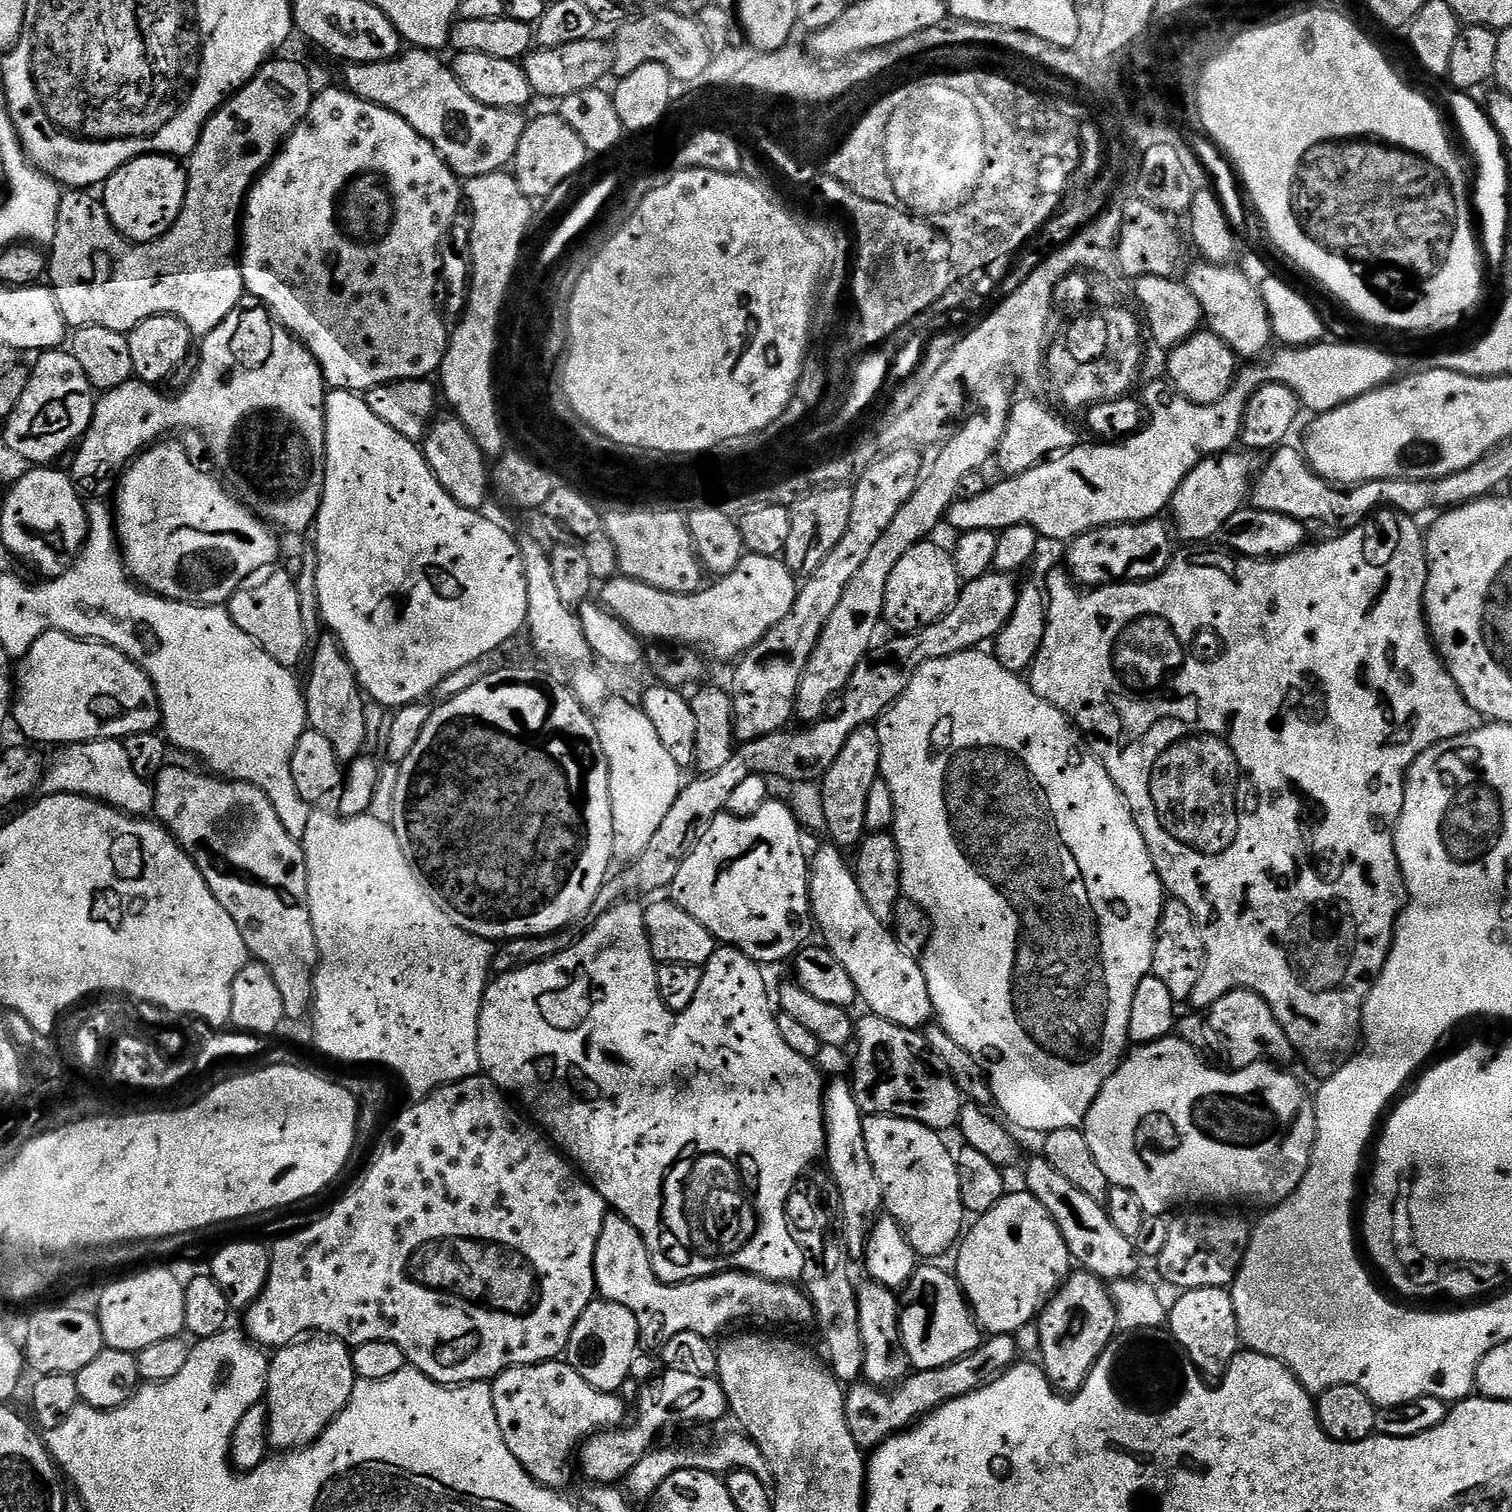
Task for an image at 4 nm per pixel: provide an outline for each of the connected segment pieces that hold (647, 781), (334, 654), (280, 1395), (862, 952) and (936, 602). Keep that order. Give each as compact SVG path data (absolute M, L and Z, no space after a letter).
M609 698L594 719L610 774L610 802L614 814L612 855L617 861L631 862L650 846L650 838L654 838L670 806L674 806L674 798L678 798L682 787L682 770L678 762L670 758L666 746L662 746L662 738L658 738L643 707L630 706L623 698Z
M324 634L317 644L315 641L311 656L312 669L308 672L308 684L306 680L303 689L311 731L323 734L330 741L330 746L334 746L334 754L338 754L342 762L351 762L365 751L364 743L368 740L368 720L364 717L365 693L356 681L354 670L335 636Z
M304 1338L295 1344L275 1349L268 1362L268 1442L273 1449L299 1450L320 1439L320 1436L338 1418L354 1394L357 1374L352 1361L353 1349L339 1338Z
M826 842L810 860L810 875L808 877L808 893L812 903L812 918L818 932L824 935L823 943L846 966L846 974L854 978L856 995L859 1003L865 1004L867 1011L878 1018L886 1018L886 1022L894 1022L903 1028L923 1029L933 1019L932 999L926 982L923 963L913 953L898 942L896 933L885 921L879 920L870 911L866 898L862 898L862 890L858 890L858 882L853 865L844 856L836 844Z
M932 543L910 546L910 550L902 554L902 562L898 562L890 573L890 582L886 582L882 620L893 628L893 633L917 632L919 628L930 626L949 612L960 596L962 581L952 561L951 551Z

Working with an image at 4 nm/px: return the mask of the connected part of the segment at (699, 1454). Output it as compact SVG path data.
M739 1435L728 1436L725 1440L718 1441L716 1448L657 1447L653 1451L647 1452L642 1458L642 1462L638 1462L638 1466L634 1466L634 1470L630 1470L630 1474L626 1477L626 1485L628 1484L628 1488L626 1487L627 1495L636 1502L639 1502L639 1500L651 1501L662 1486L662 1482L666 1482L666 1478L670 1478L670 1474L682 1470L698 1470L699 1472L711 1472L713 1474L749 1472L750 1474L758 1474L758 1478L767 1481L770 1473L762 1450L753 1440L748 1439L747 1435Z

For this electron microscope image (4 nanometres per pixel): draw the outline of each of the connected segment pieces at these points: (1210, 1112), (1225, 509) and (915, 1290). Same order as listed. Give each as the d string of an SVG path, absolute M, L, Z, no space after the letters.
M1169 1038L1133 1047L1117 1064L1116 1071L1105 1082L1082 1125L1086 1142L1090 1142L1090 1150L1094 1153L1102 1174L1106 1174L1109 1185L1134 1190L1134 1194L1138 1194L1138 1202L1142 1202L1145 1213L1149 1216L1171 1213L1171 1208L1176 1208L1187 1200L1233 1200L1236 1204L1268 1204L1264 1206L1281 1204L1302 1182L1312 1161L1312 1151L1316 1145L1316 1101L1313 1093L1304 1089L1303 1082L1294 1073L1283 1072L1280 1069L1283 1067L1272 1062L1247 1064L1244 1068L1223 1072L1220 1068L1203 1064L1196 1056L1199 1056L1197 1049L1192 1048L1185 1040Z
M1229 450L1218 456L1201 460L1178 486L1172 495L1170 513L1176 519L1175 531L1184 540L1208 540L1223 533L1228 519L1245 507L1254 479L1253 457L1239 456L1236 450Z
M921 1263L902 1292L900 1340L909 1365L916 1370L946 1366L978 1350L982 1343L982 1329L976 1322L968 1297L960 1288L960 1281L951 1271L943 1272L932 1264L935 1263Z

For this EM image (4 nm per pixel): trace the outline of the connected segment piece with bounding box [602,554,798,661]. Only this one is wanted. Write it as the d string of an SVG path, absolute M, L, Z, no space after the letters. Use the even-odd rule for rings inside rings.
M746 554L738 562L738 566L729 576L721 576L715 581L716 585L713 588L705 587L703 590L693 592L691 594L681 594L679 592L663 592L658 590L654 586L649 584L643 584L641 580L630 580L627 578L613 578L603 585L604 597L602 597L602 603L609 612L615 614L626 627L631 628L637 636L641 638L647 638L656 640L652 642L668 642L664 640L681 640L684 644L701 644L704 648L709 648L714 655L720 660L732 660L735 661L737 658L744 655L744 653L750 651L750 649L756 645L759 640L764 639L767 636L769 630L774 626L778 626L778 622L782 622L782 618L786 618L786 614L790 614L790 610L794 606L796 601L796 594L798 591L798 580L797 577L793 576L792 571L788 568L787 564L784 563L783 559L774 556L754 556Z

